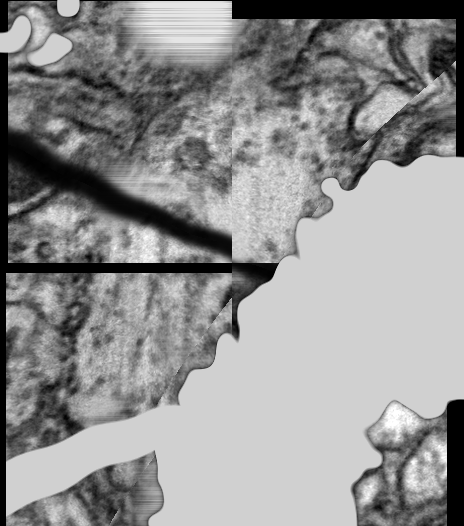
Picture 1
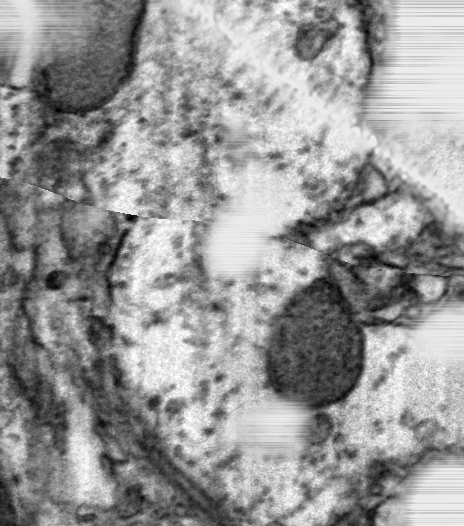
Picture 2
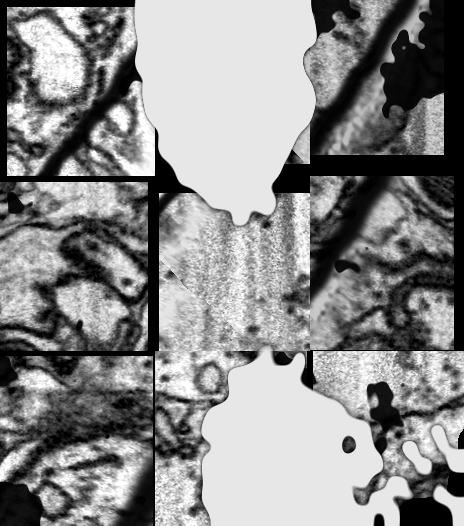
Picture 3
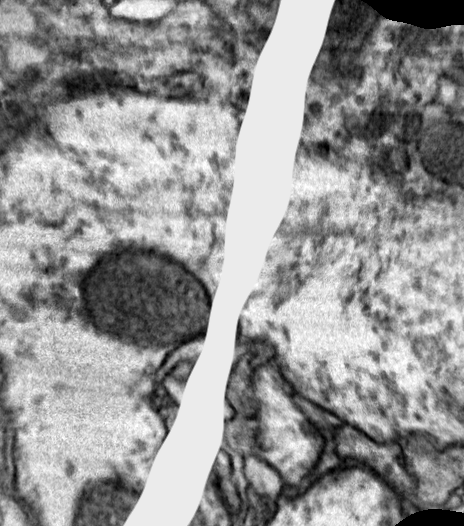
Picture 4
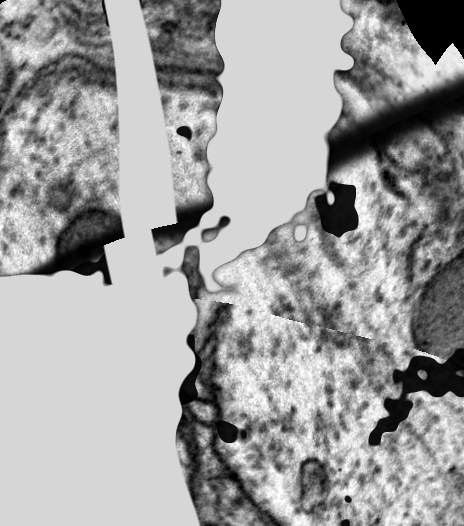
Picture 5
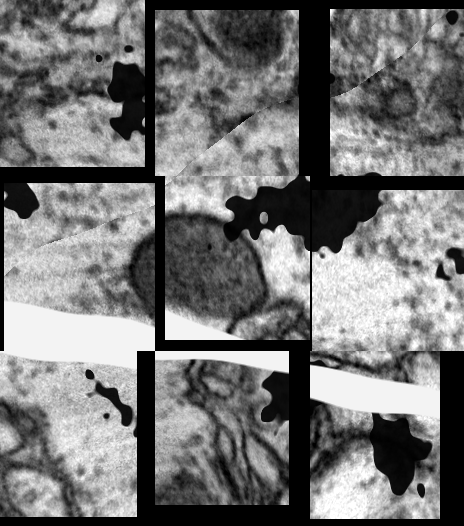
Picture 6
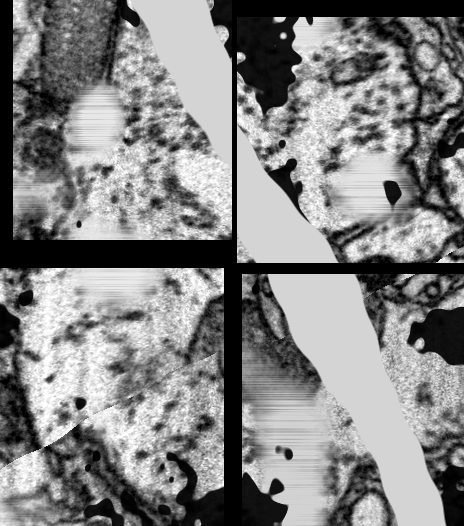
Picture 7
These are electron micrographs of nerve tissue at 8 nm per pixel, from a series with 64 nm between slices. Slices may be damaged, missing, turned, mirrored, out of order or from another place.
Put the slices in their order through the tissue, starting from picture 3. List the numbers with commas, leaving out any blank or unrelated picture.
3, 1, 6, 4, 7, 2, 5

